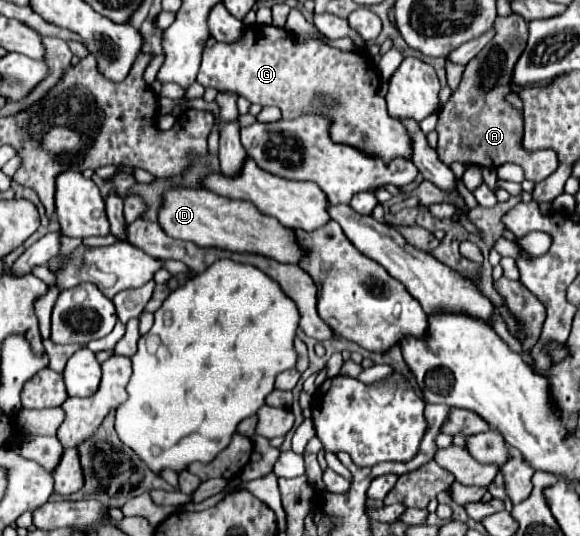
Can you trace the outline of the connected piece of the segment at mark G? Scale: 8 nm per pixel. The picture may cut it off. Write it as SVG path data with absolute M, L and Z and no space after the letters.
M253 25L253 27L245 27L243 37L235 45L217 43L213 47L205 47L197 81L203 87L213 87L217 91L233 91L249 99L251 103L259 103L263 107L275 105L281 109L283 119L297 119L301 115L325 115L331 121L331 133L329 133L331 141L355 147L361 153L369 157L379 157L385 163L397 157L403 159L413 157L411 137L399 121L387 115L385 97L377 95L381 83L379 73L373 67L369 55L365 57L363 51L341 51L321 41L297 43L293 35L289 35L285 29Z

